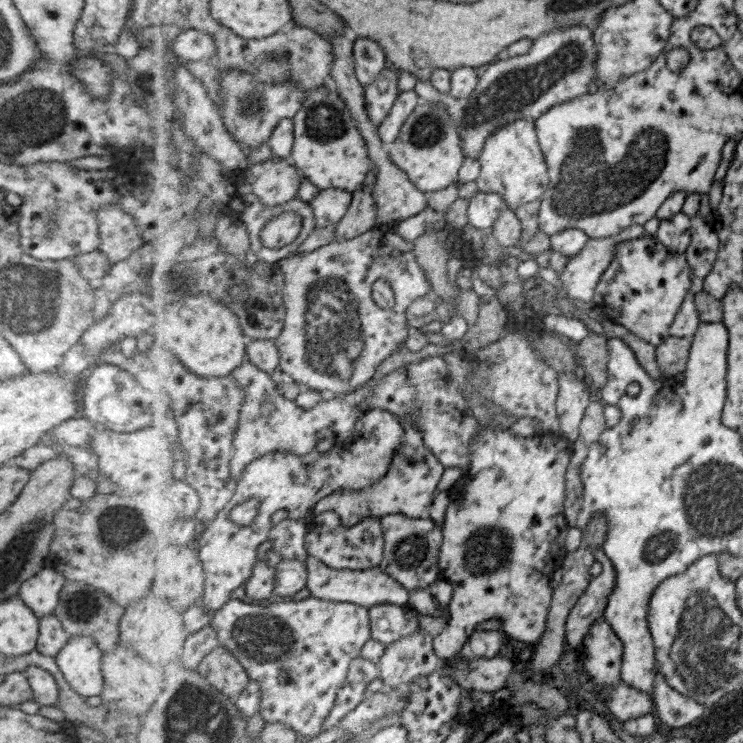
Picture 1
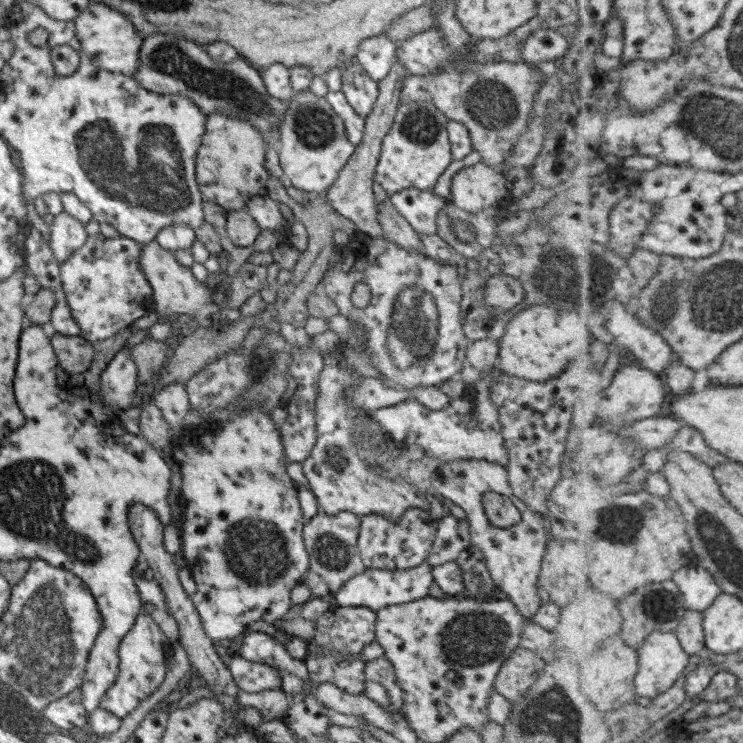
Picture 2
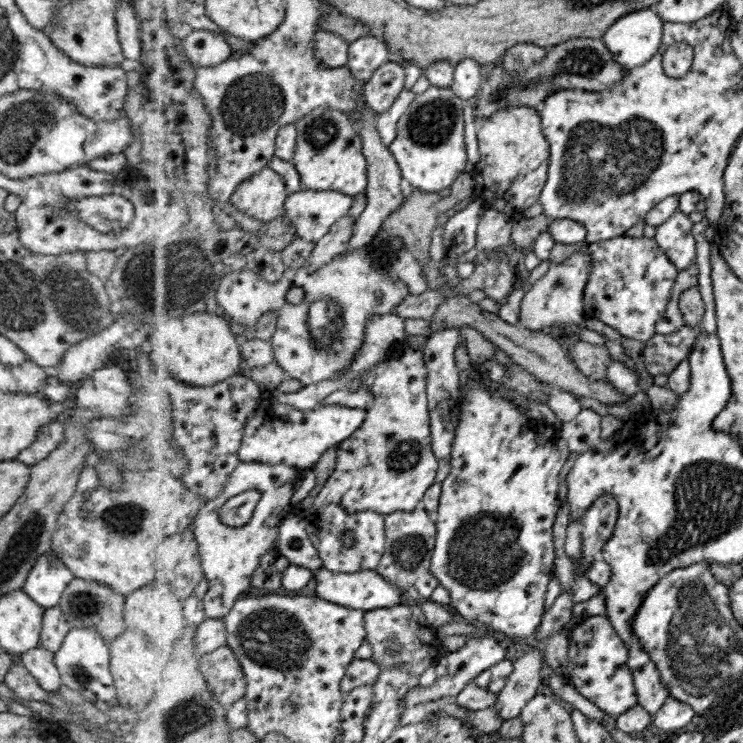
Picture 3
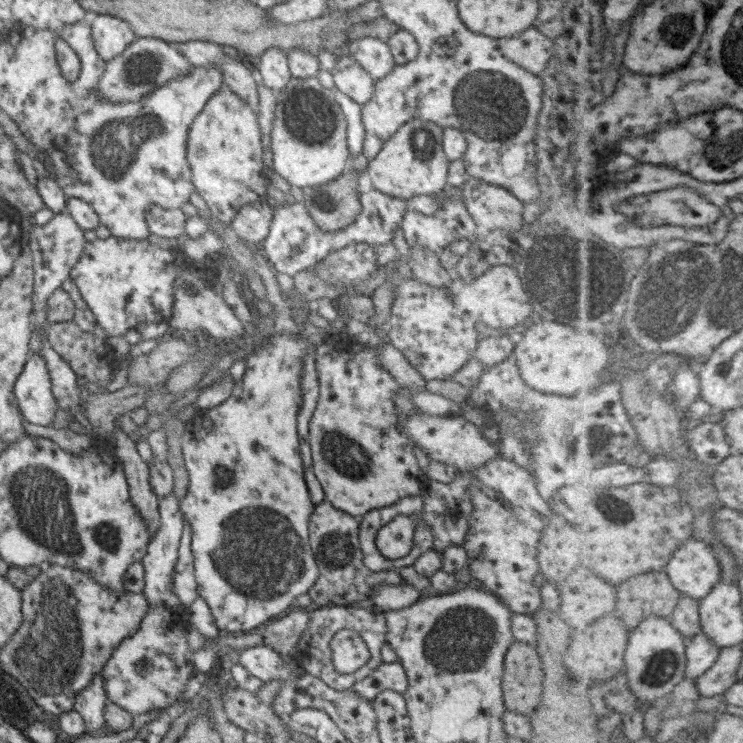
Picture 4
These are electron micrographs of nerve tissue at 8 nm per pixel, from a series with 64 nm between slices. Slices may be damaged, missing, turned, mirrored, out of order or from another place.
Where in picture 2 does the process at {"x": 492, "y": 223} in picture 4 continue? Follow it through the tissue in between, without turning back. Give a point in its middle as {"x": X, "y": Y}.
{"x": 472, "y": 188}

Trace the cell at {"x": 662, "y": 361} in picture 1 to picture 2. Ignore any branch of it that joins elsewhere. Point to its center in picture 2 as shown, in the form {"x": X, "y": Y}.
{"x": 73, "y": 355}

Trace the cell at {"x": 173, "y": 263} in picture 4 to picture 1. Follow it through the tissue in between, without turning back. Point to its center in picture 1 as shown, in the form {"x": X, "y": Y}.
{"x": 644, "y": 287}

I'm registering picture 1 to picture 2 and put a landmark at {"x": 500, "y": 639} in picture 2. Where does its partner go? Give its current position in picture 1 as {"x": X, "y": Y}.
{"x": 242, "y": 639}

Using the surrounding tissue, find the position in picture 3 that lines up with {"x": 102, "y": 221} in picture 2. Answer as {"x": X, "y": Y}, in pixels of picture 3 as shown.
{"x": 640, "y": 221}

